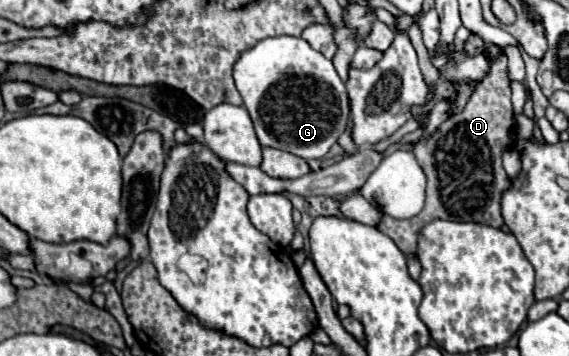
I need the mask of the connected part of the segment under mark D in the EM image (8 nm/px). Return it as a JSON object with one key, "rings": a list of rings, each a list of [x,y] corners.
{"rings":[[[502,52],[498,58],[492,58],[488,64],[490,66],[488,66],[486,76],[480,82],[476,82],[464,110],[460,114],[452,114],[448,120],[444,120],[438,126],[438,130],[434,134],[426,136],[424,140],[420,140],[414,146],[414,156],[428,178],[424,210],[418,216],[408,218],[408,220],[398,220],[398,218],[384,214],[376,226],[380,232],[390,236],[404,254],[416,252],[420,230],[428,222],[438,220],[438,218],[440,220],[456,220],[456,222],[480,222],[480,224],[488,224],[492,228],[502,228],[502,224],[504,224],[500,202],[502,202],[502,194],[510,188],[510,180],[502,168],[502,154],[512,148],[516,130],[514,130],[514,114],[512,114],[512,104],[510,104],[510,94],[512,94],[510,82],[506,82],[506,54]]]}

